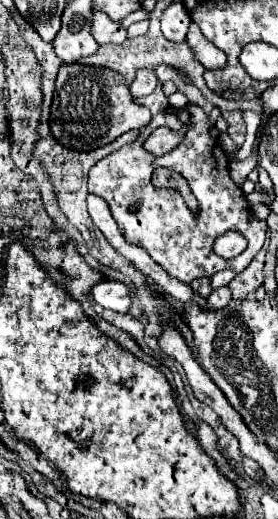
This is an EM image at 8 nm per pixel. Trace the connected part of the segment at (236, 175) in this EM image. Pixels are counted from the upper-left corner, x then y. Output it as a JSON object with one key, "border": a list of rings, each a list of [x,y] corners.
{"border":[[[255,145],[251,156],[243,161],[232,161],[229,163],[230,176],[233,181],[242,189],[247,175],[255,168],[257,163],[258,145]]]}

